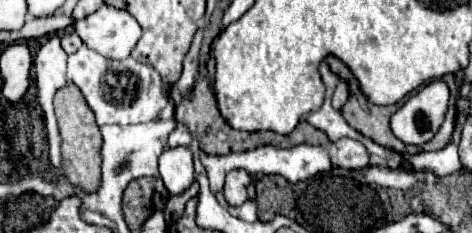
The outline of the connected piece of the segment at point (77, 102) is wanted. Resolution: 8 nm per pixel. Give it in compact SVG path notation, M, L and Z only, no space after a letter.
M67 84L55 94L55 114L59 120L59 132L63 138L63 166L61 174L77 188L85 192L95 192L101 184L101 132L95 124L93 110L85 104L81 90L75 84Z

